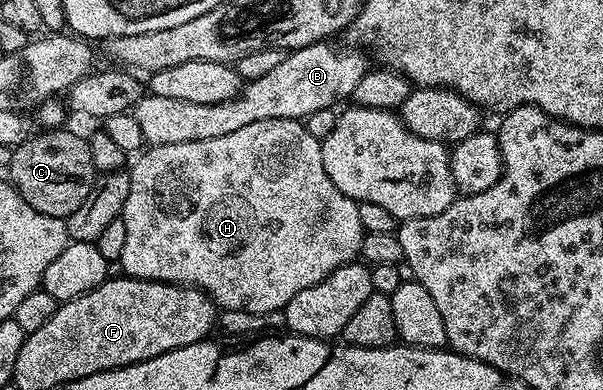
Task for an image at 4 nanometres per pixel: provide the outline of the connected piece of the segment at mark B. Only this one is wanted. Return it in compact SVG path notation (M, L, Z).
M330 42L314 43L308 47L299 47L285 57L281 65L274 66L263 77L257 77L240 90L239 94L227 103L217 105L193 105L191 101L173 101L173 97L157 97L147 93L133 108L134 119L139 126L139 133L144 144L152 147L173 145L185 141L205 141L209 137L225 137L225 133L233 133L233 129L245 129L245 125L253 125L257 121L266 119L306 119L309 113L325 111L332 108L342 95L352 96L361 81L361 77L368 72L368 56L355 51L338 51L330 47Z

